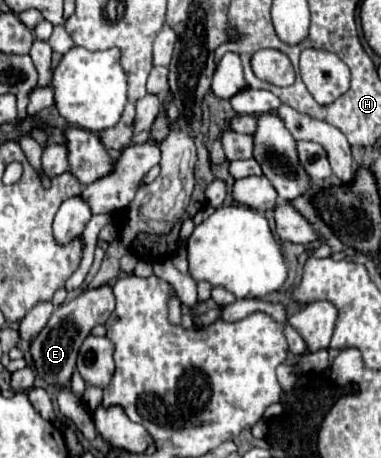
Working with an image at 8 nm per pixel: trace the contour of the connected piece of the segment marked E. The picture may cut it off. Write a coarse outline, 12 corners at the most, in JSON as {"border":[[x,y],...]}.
{"border":[[112,287],[56,307],[30,345],[46,383],[68,385],[82,341],[108,321]]}

